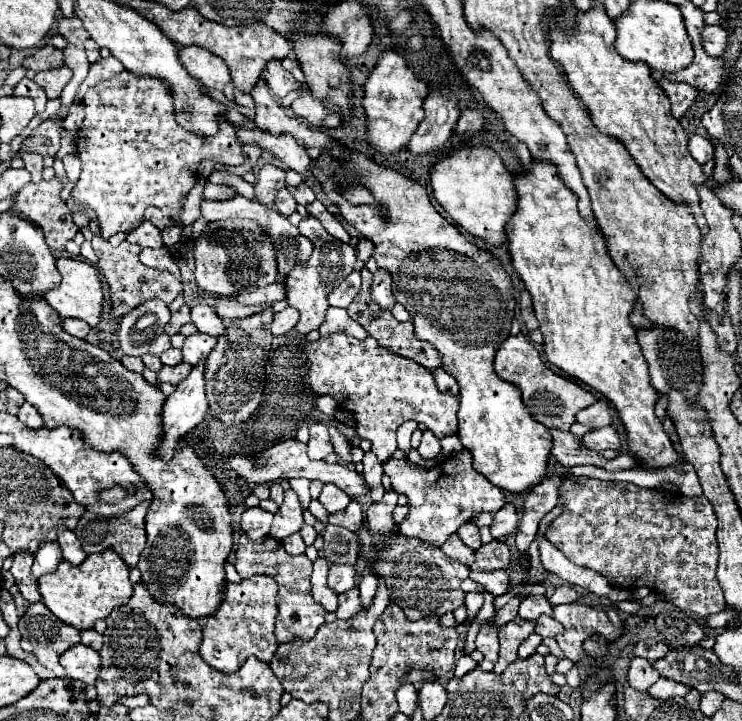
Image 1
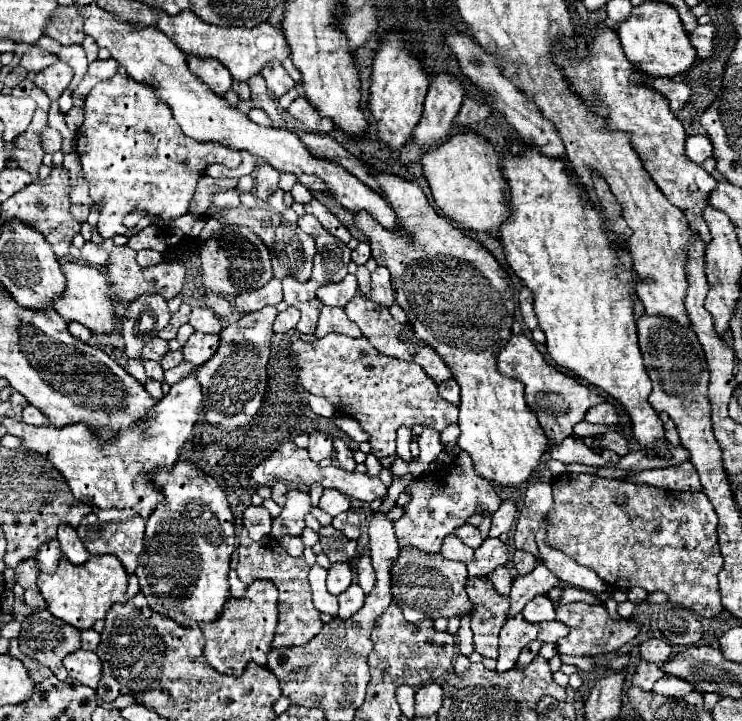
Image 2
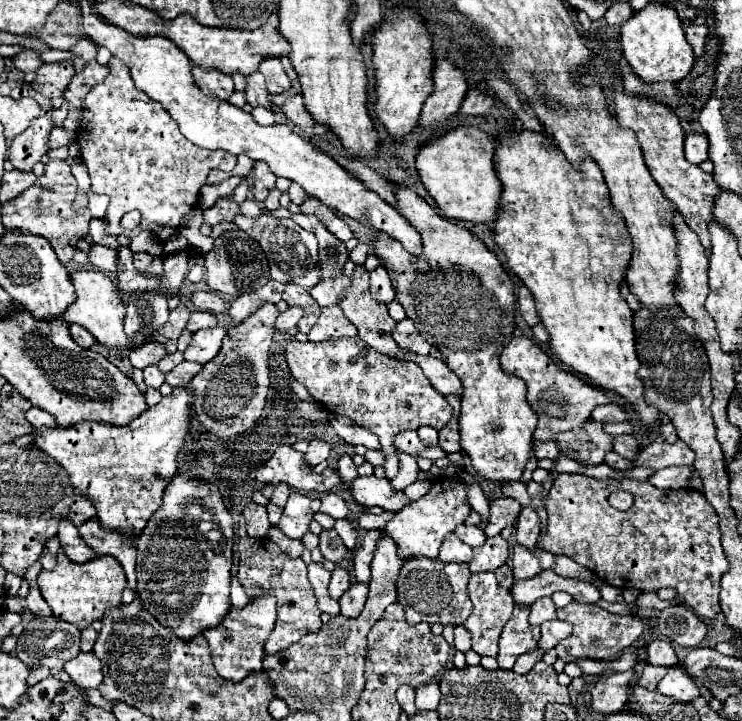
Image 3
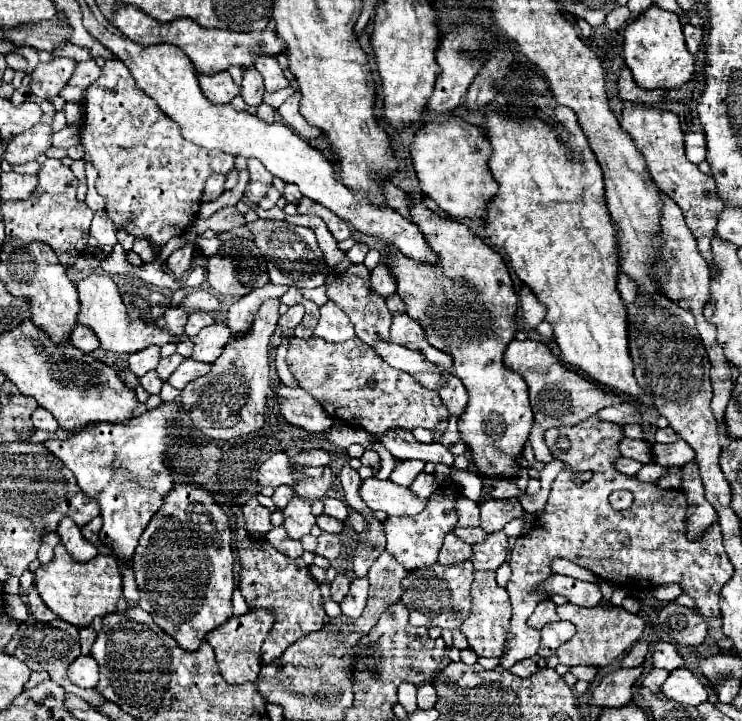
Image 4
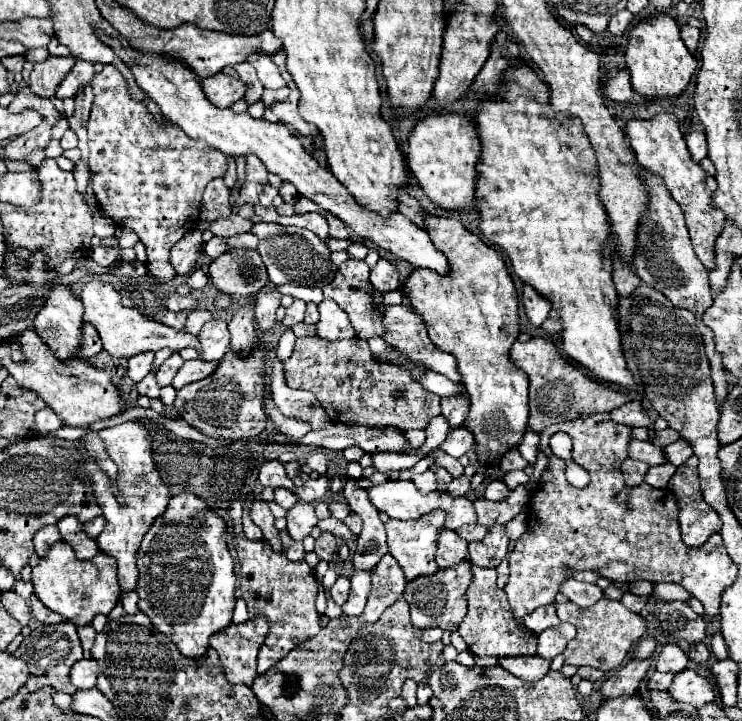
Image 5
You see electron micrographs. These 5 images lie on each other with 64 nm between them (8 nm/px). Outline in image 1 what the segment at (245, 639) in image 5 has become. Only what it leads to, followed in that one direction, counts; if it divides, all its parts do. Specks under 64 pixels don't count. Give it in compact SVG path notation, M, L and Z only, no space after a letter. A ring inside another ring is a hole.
M252 576L240 584L226 584L224 600L216 614L198 620L204 634L200 656L220 672L240 670L248 656L256 656L262 662L270 662L278 648L274 638L274 622L278 614L276 594L278 586L268 576Z

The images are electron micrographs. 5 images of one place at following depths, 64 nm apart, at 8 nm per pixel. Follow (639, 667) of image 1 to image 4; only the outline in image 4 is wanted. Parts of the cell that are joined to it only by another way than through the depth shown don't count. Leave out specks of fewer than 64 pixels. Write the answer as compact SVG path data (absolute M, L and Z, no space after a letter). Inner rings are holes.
M650 670L646 676L644 676L644 686L646 688L650 688L652 692L658 692L660 688L662 688L662 682L664 682L664 678L668 678L668 672L664 672L664 670Z

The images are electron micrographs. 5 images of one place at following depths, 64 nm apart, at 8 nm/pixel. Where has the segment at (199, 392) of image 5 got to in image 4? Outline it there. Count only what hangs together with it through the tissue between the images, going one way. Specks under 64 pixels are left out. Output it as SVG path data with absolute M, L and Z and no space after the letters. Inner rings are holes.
M264 300L256 312L252 330L244 336L232 338L222 356L212 364L206 376L192 380L180 392L180 406L190 416L192 424L202 430L208 438L232 440L244 434L256 432L264 426L266 400L270 394L270 364L268 364L268 344L270 336L278 324L280 300ZM260 368L268 368L266 382L260 382Z

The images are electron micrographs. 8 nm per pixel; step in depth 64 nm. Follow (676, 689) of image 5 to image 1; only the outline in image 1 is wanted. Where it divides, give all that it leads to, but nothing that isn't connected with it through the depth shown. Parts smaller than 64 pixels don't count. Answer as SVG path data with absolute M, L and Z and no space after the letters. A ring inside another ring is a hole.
M658 678L658 682L654 686L648 688L648 694L660 700L672 698L672 696L686 696L690 692L688 686L676 682L676 680L668 680L668 678Z

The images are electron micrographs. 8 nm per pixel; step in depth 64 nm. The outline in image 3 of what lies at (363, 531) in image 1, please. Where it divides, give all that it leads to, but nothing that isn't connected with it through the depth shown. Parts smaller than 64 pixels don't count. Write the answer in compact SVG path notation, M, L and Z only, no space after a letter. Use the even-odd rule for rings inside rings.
M414 558L404 562L398 576L398 602L406 610L406 620L410 624L442 624L460 626L472 612L472 602L468 598L468 580L472 572L468 564L442 564L430 558Z

